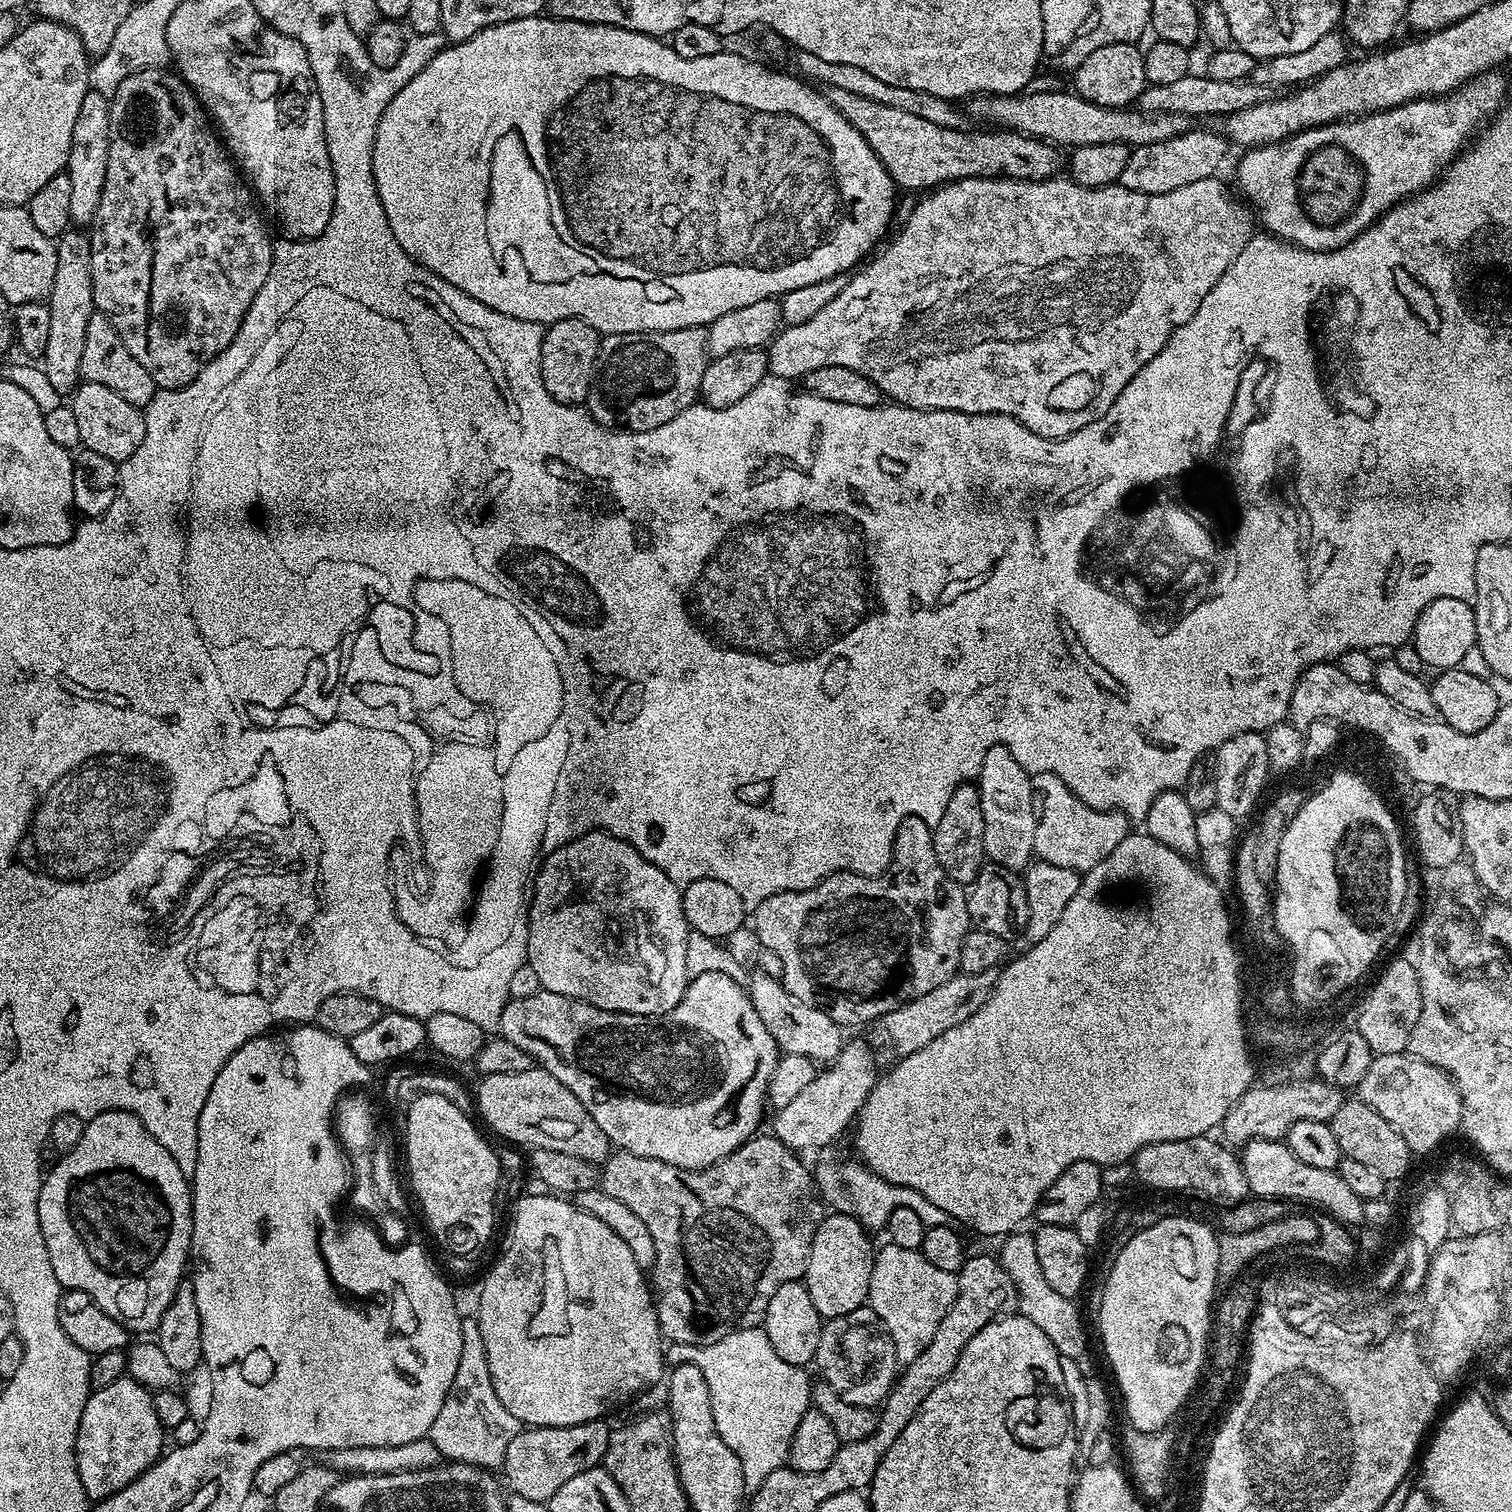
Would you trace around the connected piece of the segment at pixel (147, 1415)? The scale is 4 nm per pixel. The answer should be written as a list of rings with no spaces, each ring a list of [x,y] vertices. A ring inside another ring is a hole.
[[[131,1378],[110,1382],[110,1386],[95,1389],[82,1410],[82,1422],[78,1422],[76,1435],[78,1478],[82,1478],[82,1490],[88,1495],[89,1501],[104,1500],[110,1494],[130,1486],[134,1478],[141,1476],[160,1459],[166,1448],[164,1440],[166,1444],[166,1430],[158,1422],[158,1414],[154,1414],[154,1402],[149,1389]]]

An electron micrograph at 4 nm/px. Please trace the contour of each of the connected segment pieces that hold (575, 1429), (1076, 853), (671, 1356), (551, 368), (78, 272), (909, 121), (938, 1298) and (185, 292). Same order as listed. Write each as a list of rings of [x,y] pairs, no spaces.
[[[599,1419],[557,1428],[525,1427],[514,1442],[506,1446],[502,1473],[506,1488],[508,1483],[507,1491],[514,1496],[530,1498],[530,1502],[547,1504],[555,1492],[574,1478],[574,1474],[582,1474],[603,1461],[610,1435],[610,1428],[604,1423]]]
[[[1035,773],[1032,776],[1032,790],[1038,797],[1038,819],[1032,851],[1039,859],[1050,862],[1054,866],[1066,866],[1066,870],[1074,870],[1081,874],[1089,872],[1094,866],[1098,866],[1098,862],[1102,862],[1102,858],[1114,854],[1114,846],[1118,846],[1122,838],[1130,835],[1130,828],[1128,828],[1130,821],[1123,812],[1103,812],[1086,806],[1086,802],[1082,802],[1082,798],[1078,798],[1074,790],[1070,790],[1070,786],[1066,786],[1066,782],[1062,782],[1062,778],[1054,774]]]
[[[763,1327],[726,1334],[713,1344],[669,1343],[666,1360],[672,1366],[689,1364],[702,1370],[710,1390],[714,1426],[722,1442],[742,1462],[745,1489],[756,1489],[774,1470],[785,1467],[794,1430],[812,1404],[812,1384],[801,1365],[778,1358]]]
[[[559,320],[544,329],[538,359],[542,370],[542,382],[546,390],[558,402],[583,405],[588,399],[588,389],[596,371],[596,357],[600,355],[601,333],[584,320]]]
[[[69,230],[59,237],[56,244],[58,274],[54,274],[52,293],[46,301],[50,310],[50,335],[46,338],[46,350],[42,367],[50,386],[61,394],[71,394],[81,383],[82,348],[86,346],[86,326],[90,322],[92,303],[92,241],[84,230]]]
[[[828,88],[828,103],[866,138],[870,150],[882,162],[897,189],[924,188],[935,190],[954,180],[975,176],[991,176],[1005,180],[1051,180],[1060,168],[1057,145],[1022,132],[1011,130],[984,130],[972,132],[934,126],[918,114],[909,114],[889,104],[862,98],[862,94],[850,94],[850,90]]]
[[[891,1242],[885,1243],[885,1245],[881,1252],[879,1249],[875,1253],[872,1261],[870,1290],[866,1304],[867,1307],[874,1310],[874,1314],[878,1314],[880,1320],[884,1321],[884,1329],[896,1347],[896,1359],[901,1365],[906,1366],[910,1362],[914,1362],[914,1358],[918,1354],[922,1354],[922,1350],[926,1350],[926,1346],[930,1346],[930,1342],[934,1338],[934,1330],[938,1330],[938,1322],[942,1322],[942,1318],[946,1318],[954,1298],[960,1292],[960,1281],[957,1273],[938,1270],[938,1266],[934,1266],[934,1262],[930,1262],[924,1257],[923,1251],[906,1250]]]
[[[161,66],[130,74],[130,78],[126,78],[110,98],[110,154],[100,203],[102,211],[112,208],[108,216],[116,216],[116,220],[148,220],[148,224],[152,224],[150,298],[168,298],[186,314],[184,328],[174,336],[176,346],[170,346],[172,350],[186,352],[158,356],[152,356],[146,348],[146,316],[116,316],[116,328],[124,328],[124,324],[128,324],[126,350],[142,362],[160,390],[185,388],[198,378],[201,370],[217,354],[226,350],[226,342],[230,342],[230,338],[234,338],[234,330],[238,330],[238,316],[244,316],[244,302],[248,296],[259,297],[274,266],[274,240],[268,237],[268,228],[260,217],[261,209],[251,187],[238,171],[221,137],[214,131],[196,93],[179,74],[168,70]]]

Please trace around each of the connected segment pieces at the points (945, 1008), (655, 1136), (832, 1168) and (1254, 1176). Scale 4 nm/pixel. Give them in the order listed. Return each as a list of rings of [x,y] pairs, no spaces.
[[[996,968],[978,974],[952,976],[946,982],[942,982],[942,986],[930,990],[930,994],[922,994],[922,998],[914,998],[909,1004],[903,1004],[901,1008],[895,1008],[893,1012],[887,1012],[881,1016],[878,1021],[880,1033],[876,1036],[877,1042],[885,1043],[893,1052],[893,1057],[896,1058],[909,1056],[922,1050],[922,1046],[926,1046],[930,1042],[934,1042],[934,1038],[946,1034],[946,1030],[950,1030],[950,1026],[958,1026],[962,1022],[966,1022],[966,1018],[973,1016],[992,995],[997,979]]]
[[[717,972],[691,977],[688,981],[688,989],[682,994],[682,1002],[678,1002],[674,1010],[661,1016],[635,1016],[610,1010],[598,1010],[598,1006],[590,1006],[581,1000],[536,990],[533,996],[520,996],[517,1000],[516,997],[509,999],[507,1006],[502,1010],[498,1032],[503,1039],[514,1042],[514,1046],[526,1050],[526,1054],[530,1054],[539,1067],[545,1068],[554,1078],[558,1078],[558,1082],[562,1082],[562,1086],[566,1086],[566,1090],[570,1090],[570,1094],[574,1094],[574,1098],[578,1098],[578,1102],[586,1106],[590,1118],[598,1122],[598,1130],[602,1130],[602,1134],[606,1134],[608,1141],[619,1151],[629,1152],[642,1158],[654,1158],[658,1162],[666,1162],[670,1166],[678,1166],[695,1172],[700,1168],[714,1166],[719,1160],[726,1158],[733,1150],[740,1148],[746,1141],[757,1135],[759,1128],[756,1127],[764,1116],[764,1099],[766,1101],[769,1099],[769,1088],[773,1084],[772,1075],[782,1057],[770,1030],[766,1030],[762,1018],[758,1016],[758,1010],[754,1010],[747,991],[726,974]]]
[[[828,1150],[819,1153],[820,1161],[817,1162],[816,1168],[814,1164],[814,1183],[821,1201],[833,1213],[854,1217],[866,1230],[887,1229],[890,1214],[894,1214],[894,1210],[899,1208],[914,1210],[914,1214],[922,1218],[925,1228],[949,1223],[949,1216],[938,1210],[938,1206],[934,1206],[930,1198],[922,1198],[918,1190],[910,1190],[906,1186],[886,1182],[886,1178],[874,1174],[863,1162],[847,1164],[844,1160],[832,1160],[830,1153],[831,1151]]]
[[[1251,1140],[1243,1145],[1239,1153],[1240,1165],[1247,1176],[1248,1188],[1252,1196],[1275,1196],[1278,1200],[1295,1202],[1301,1200],[1304,1204],[1313,1204],[1321,1208],[1321,1213],[1331,1216],[1345,1226],[1353,1226],[1364,1220],[1365,1201],[1350,1190],[1350,1186],[1340,1177],[1339,1171],[1318,1170],[1318,1166],[1306,1166],[1294,1158],[1287,1143],[1279,1140]]]

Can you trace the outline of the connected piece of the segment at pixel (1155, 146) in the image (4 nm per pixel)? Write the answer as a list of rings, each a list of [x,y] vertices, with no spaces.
[[[1189,130],[1172,140],[1133,147],[1128,153],[1126,170],[1122,170],[1119,184],[1126,190],[1142,194],[1166,194],[1170,190],[1190,186],[1190,182],[1202,182],[1202,178],[1216,176],[1224,164],[1224,155],[1230,149],[1229,141],[1219,131],[1216,132]]]

